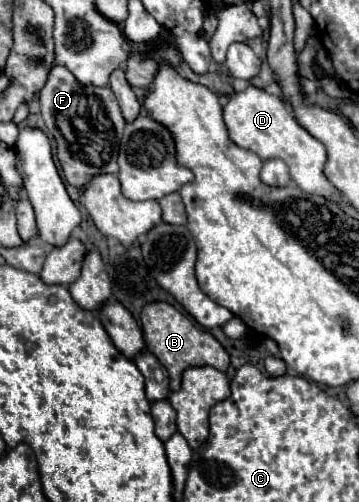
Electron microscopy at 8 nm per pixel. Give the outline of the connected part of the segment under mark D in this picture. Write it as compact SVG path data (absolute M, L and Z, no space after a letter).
M248 87L242 93L234 93L224 107L224 121L230 131L230 139L244 149L254 151L262 161L282 159L288 169L292 181L306 193L316 193L326 199L342 201L342 193L328 181L324 175L326 165L326 147L312 137L302 125L298 125L296 117L286 109L280 97L274 97L262 89Z

